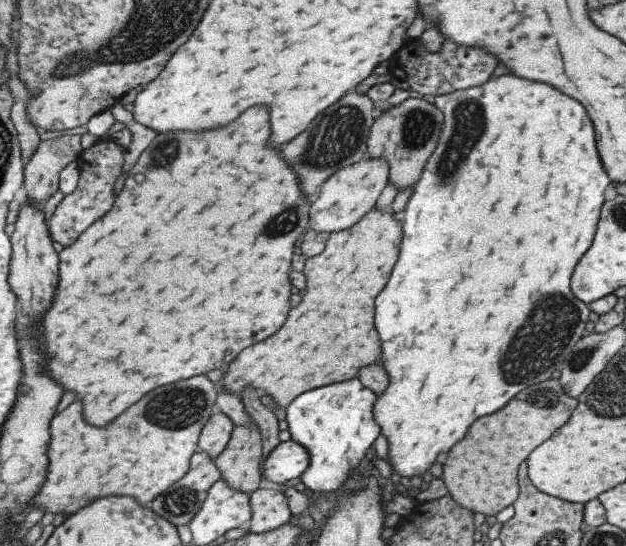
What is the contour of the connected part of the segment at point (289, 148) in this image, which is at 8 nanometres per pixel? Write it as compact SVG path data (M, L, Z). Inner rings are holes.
M357 91L343 95L337 103L324 109L315 117L315 121L299 133L293 141L283 145L283 155L295 169L299 177L303 177L301 189L308 198L317 191L317 187L338 169L343 169L346 165L357 163L367 153L368 134L372 129L374 122L374 102L367 97L367 94L361 95Z

